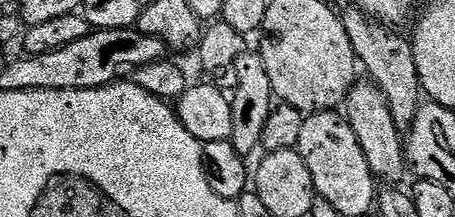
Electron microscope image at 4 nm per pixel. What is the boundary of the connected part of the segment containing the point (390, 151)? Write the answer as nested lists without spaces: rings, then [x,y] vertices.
[[[371,81],[356,82],[351,92],[347,94],[345,117],[351,123],[353,133],[357,133],[357,141],[361,141],[365,161],[369,161],[369,169],[376,180],[387,185],[398,184],[400,182],[398,179],[409,171],[405,135],[397,121],[393,121],[393,113],[389,109],[389,101],[385,101],[385,93]]]

